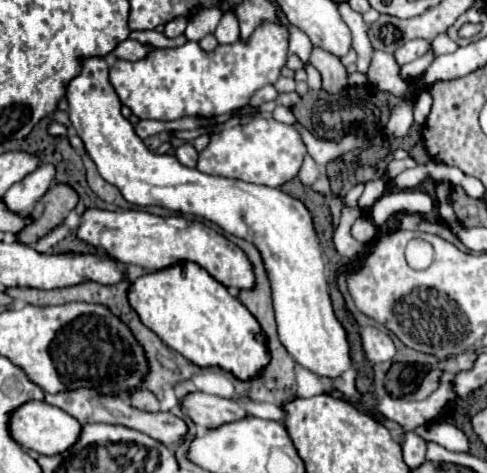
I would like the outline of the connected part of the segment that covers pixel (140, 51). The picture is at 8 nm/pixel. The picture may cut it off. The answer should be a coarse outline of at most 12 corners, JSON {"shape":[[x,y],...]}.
{"shape":[[135,39],[119,43],[111,55],[141,61],[153,51]]}

